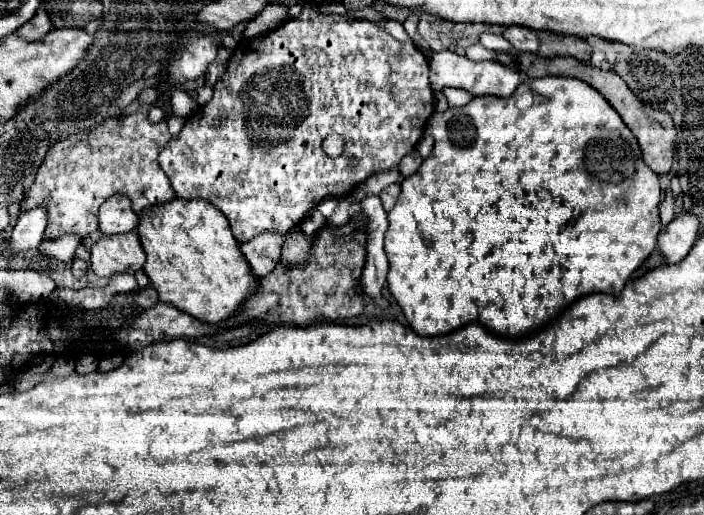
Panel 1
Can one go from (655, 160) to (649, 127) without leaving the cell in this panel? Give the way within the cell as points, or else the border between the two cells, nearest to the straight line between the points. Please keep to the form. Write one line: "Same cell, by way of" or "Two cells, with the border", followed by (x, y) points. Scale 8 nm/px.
Same cell, by way of (656, 151)

